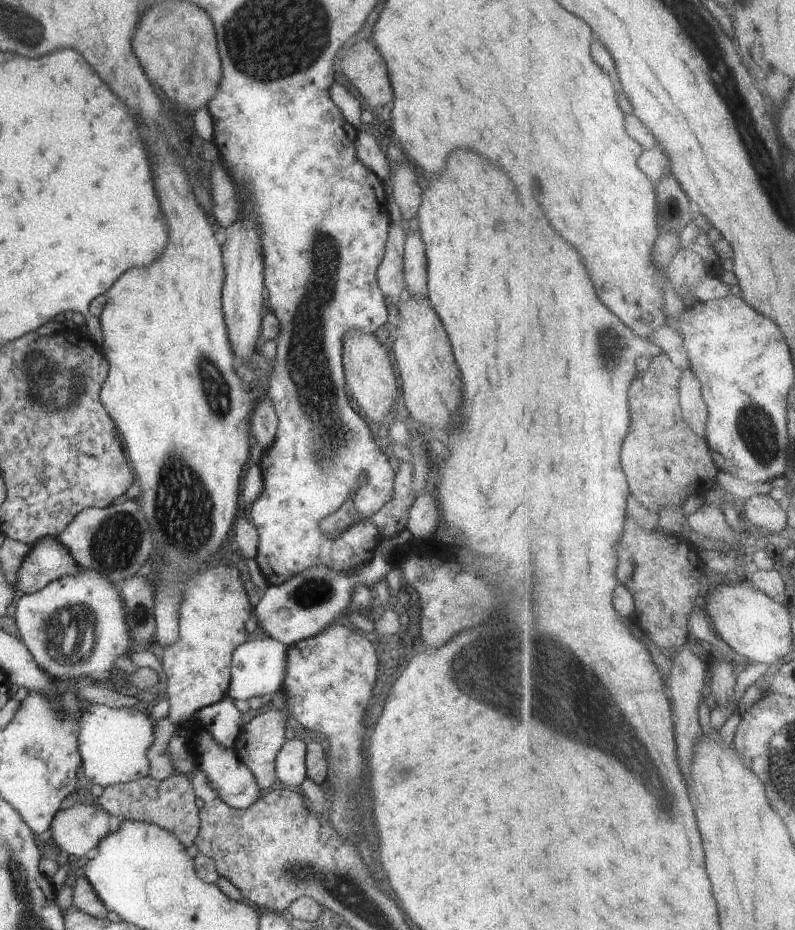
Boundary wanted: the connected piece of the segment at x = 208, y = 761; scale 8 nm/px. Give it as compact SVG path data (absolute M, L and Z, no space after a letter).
M195 724L192 726L192 749L195 754L197 770L206 776L207 784L216 791L216 794L230 808L246 810L251 804L258 802L258 798L263 794L263 790L258 786L256 779L252 776L250 770L238 758L233 749L222 748L218 740L211 736L202 726Z

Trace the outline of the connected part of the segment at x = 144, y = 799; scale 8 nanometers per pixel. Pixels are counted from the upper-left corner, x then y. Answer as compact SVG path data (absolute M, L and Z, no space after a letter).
M176 773L163 781L154 780L148 776L136 782L115 784L102 788L98 795L97 803L101 808L119 820L136 820L136 822L150 822L164 830L168 830L172 836L178 838L178 842L188 848L194 844L195 838L201 829L199 808L196 807L195 792L191 778Z

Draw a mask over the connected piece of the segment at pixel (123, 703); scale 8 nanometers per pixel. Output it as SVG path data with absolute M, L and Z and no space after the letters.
M84 682L75 683L77 687L77 695L80 700L84 699L99 705L106 705L112 708L133 707L135 697L131 692L121 692L109 688L109 686L100 686L97 684L90 684Z

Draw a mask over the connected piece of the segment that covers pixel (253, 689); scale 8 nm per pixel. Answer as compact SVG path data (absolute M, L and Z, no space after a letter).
M270 636L259 640L246 641L238 646L232 652L228 697L246 701L266 694L278 693L278 690L282 688L282 682L284 682L284 674L286 674L286 650L288 650L288 647L278 640L270 638Z

